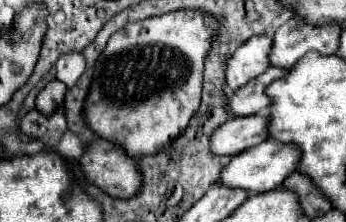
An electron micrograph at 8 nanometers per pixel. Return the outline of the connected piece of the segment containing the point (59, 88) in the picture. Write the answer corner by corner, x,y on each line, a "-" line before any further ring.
51,81
47,83
47,87
37,95
35,99
35,107
41,115
49,117
53,115
65,101
65,95
67,95
67,85
65,83
59,83
59,81

